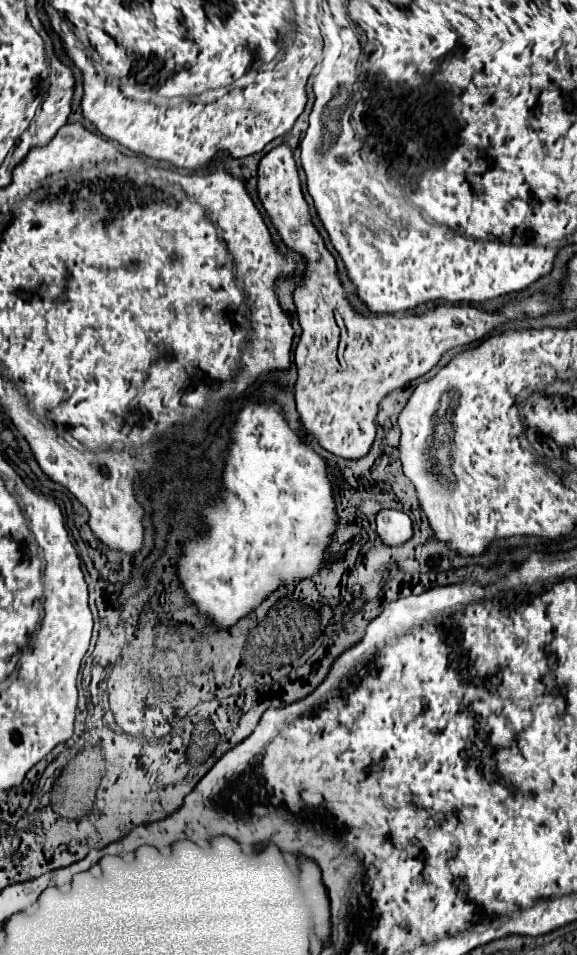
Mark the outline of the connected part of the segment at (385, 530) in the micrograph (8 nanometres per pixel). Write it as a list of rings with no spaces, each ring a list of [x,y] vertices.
[[[380,510],[376,514],[378,536],[384,544],[396,546],[412,536],[412,520],[400,510]]]

